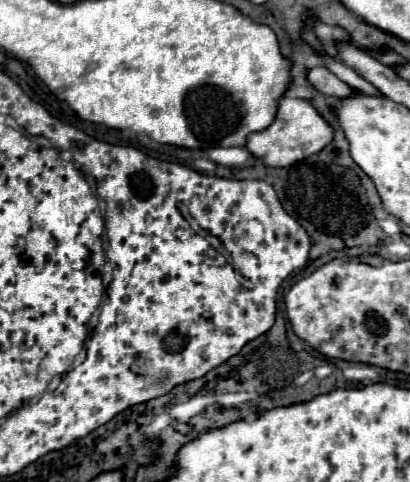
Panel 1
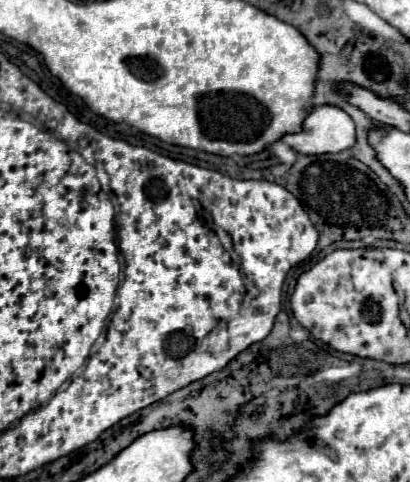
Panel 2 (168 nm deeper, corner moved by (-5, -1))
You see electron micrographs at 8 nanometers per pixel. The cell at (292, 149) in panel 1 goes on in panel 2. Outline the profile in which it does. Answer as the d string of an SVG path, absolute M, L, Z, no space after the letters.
M317 106L303 122L301 134L283 136L285 144L301 154L325 154L325 152L343 152L355 144L355 122L347 112L337 106Z

